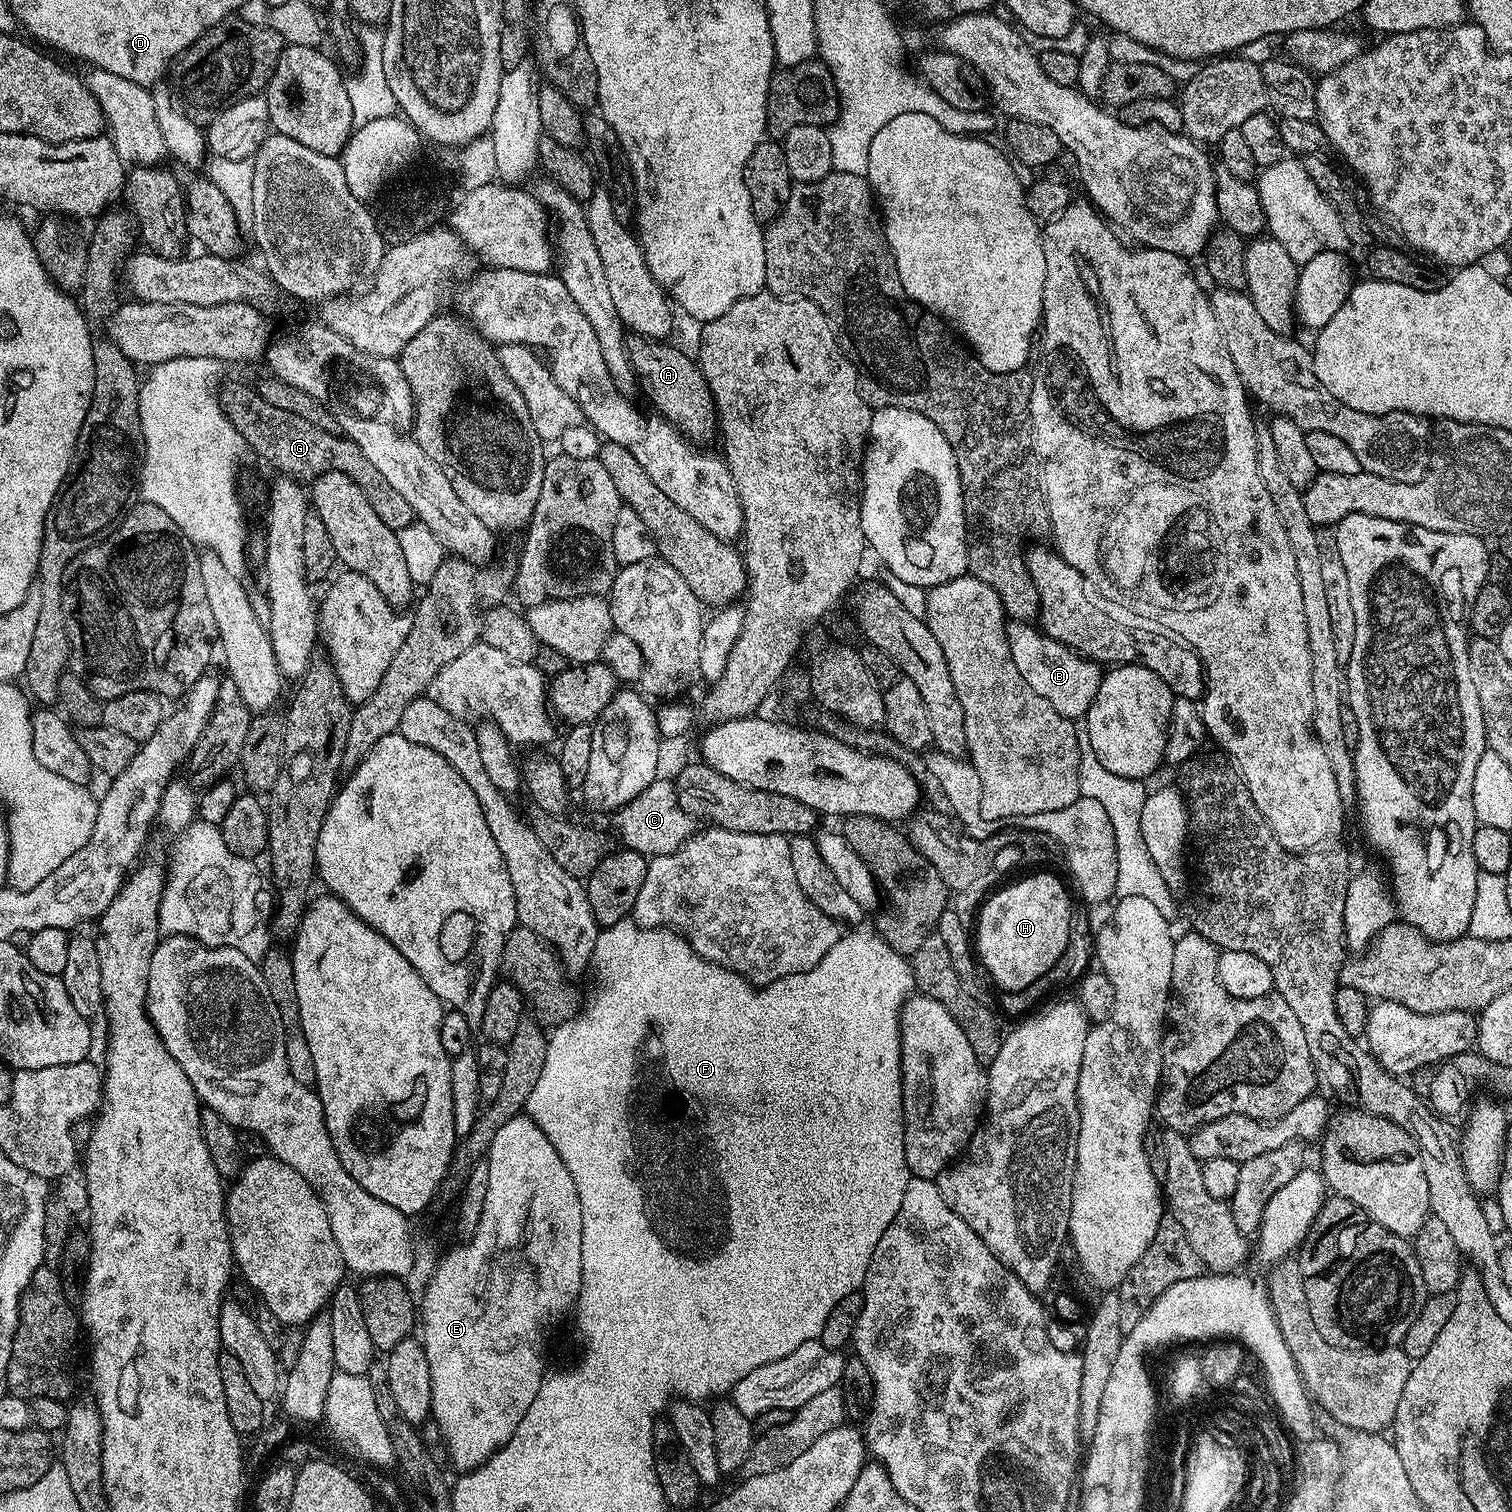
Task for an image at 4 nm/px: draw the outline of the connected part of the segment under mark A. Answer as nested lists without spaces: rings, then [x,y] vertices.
[[[629,335],[626,340],[632,373],[638,381],[638,388],[648,395],[655,411],[668,423],[680,429],[689,441],[708,440],[718,432],[716,403],[710,386],[702,374],[699,363],[692,360],[672,342],[648,340],[645,336]]]

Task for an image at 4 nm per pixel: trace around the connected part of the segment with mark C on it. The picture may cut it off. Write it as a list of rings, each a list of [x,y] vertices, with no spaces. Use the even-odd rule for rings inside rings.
[[[657,778],[650,782],[650,786],[646,786],[638,798],[616,809],[614,819],[623,847],[632,852],[641,852],[649,858],[678,850],[694,835],[694,818],[676,801],[676,786],[671,779]]]

